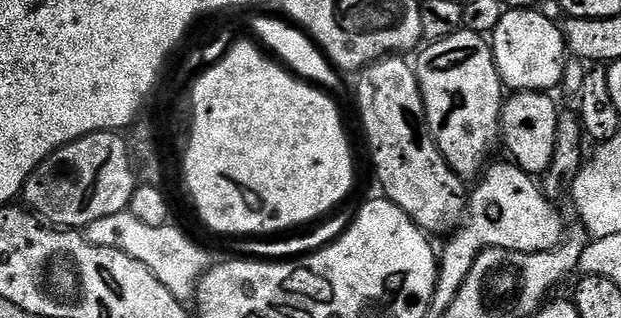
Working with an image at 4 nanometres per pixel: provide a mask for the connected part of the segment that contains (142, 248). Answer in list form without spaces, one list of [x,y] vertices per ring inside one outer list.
[[[123,213],[112,217],[100,217],[100,221],[92,221],[92,225],[84,228],[84,234],[92,245],[100,245],[104,249],[120,249],[120,253],[136,257],[140,265],[148,265],[148,269],[152,269],[156,281],[160,281],[160,285],[164,285],[164,289],[168,289],[172,297],[189,301],[195,298],[198,283],[210,270],[212,258],[210,259],[209,253],[200,244],[193,243],[180,228],[174,226],[144,225],[140,217]]]

